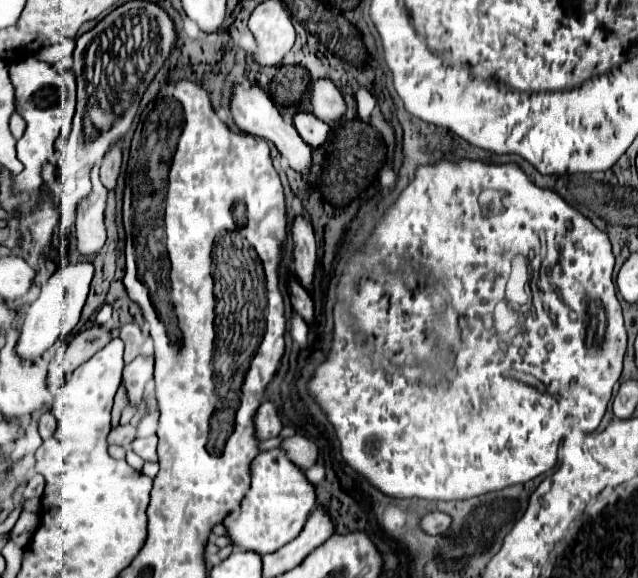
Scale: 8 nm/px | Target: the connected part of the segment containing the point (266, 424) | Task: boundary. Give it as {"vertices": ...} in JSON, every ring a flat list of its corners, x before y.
{"vertices":[[262,401,262,405,258,407,256,415,254,415,254,427,256,427,256,437,266,441,266,439,272,439,276,437,280,431,282,431,282,421,278,417,278,409,274,403,270,401]]}

